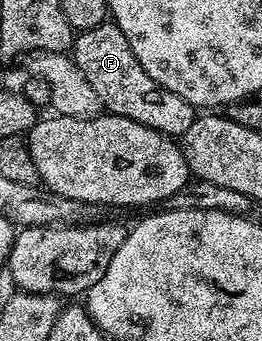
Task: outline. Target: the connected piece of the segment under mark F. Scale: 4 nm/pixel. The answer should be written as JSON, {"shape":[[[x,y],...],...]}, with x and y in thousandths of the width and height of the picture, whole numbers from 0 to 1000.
{"shape":[[[401,62],[302,94],[275,117],[267,167],[298,202],[313,202],[328,238],[359,249],[359,273],[374,273],[401,328],[527,355],[527,367],[557,367],[645,402],[702,399],[756,343],[752,317],[679,284],[679,273],[618,261],[618,249],[542,202],[527,167],[511,167],[511,144],[496,144],[496,120],[481,120],[481,97],[435,65]]]}

